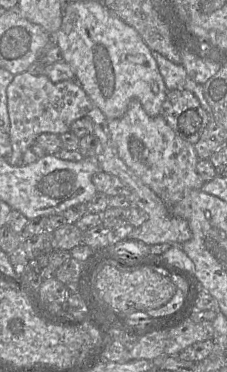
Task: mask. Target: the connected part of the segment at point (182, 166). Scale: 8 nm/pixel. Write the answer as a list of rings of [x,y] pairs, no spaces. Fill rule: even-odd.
[[[138,100],[130,103],[121,118],[106,119],[105,127],[120,158],[167,206],[205,183],[196,170],[200,159],[195,146],[177,136],[162,115],[149,116]]]

